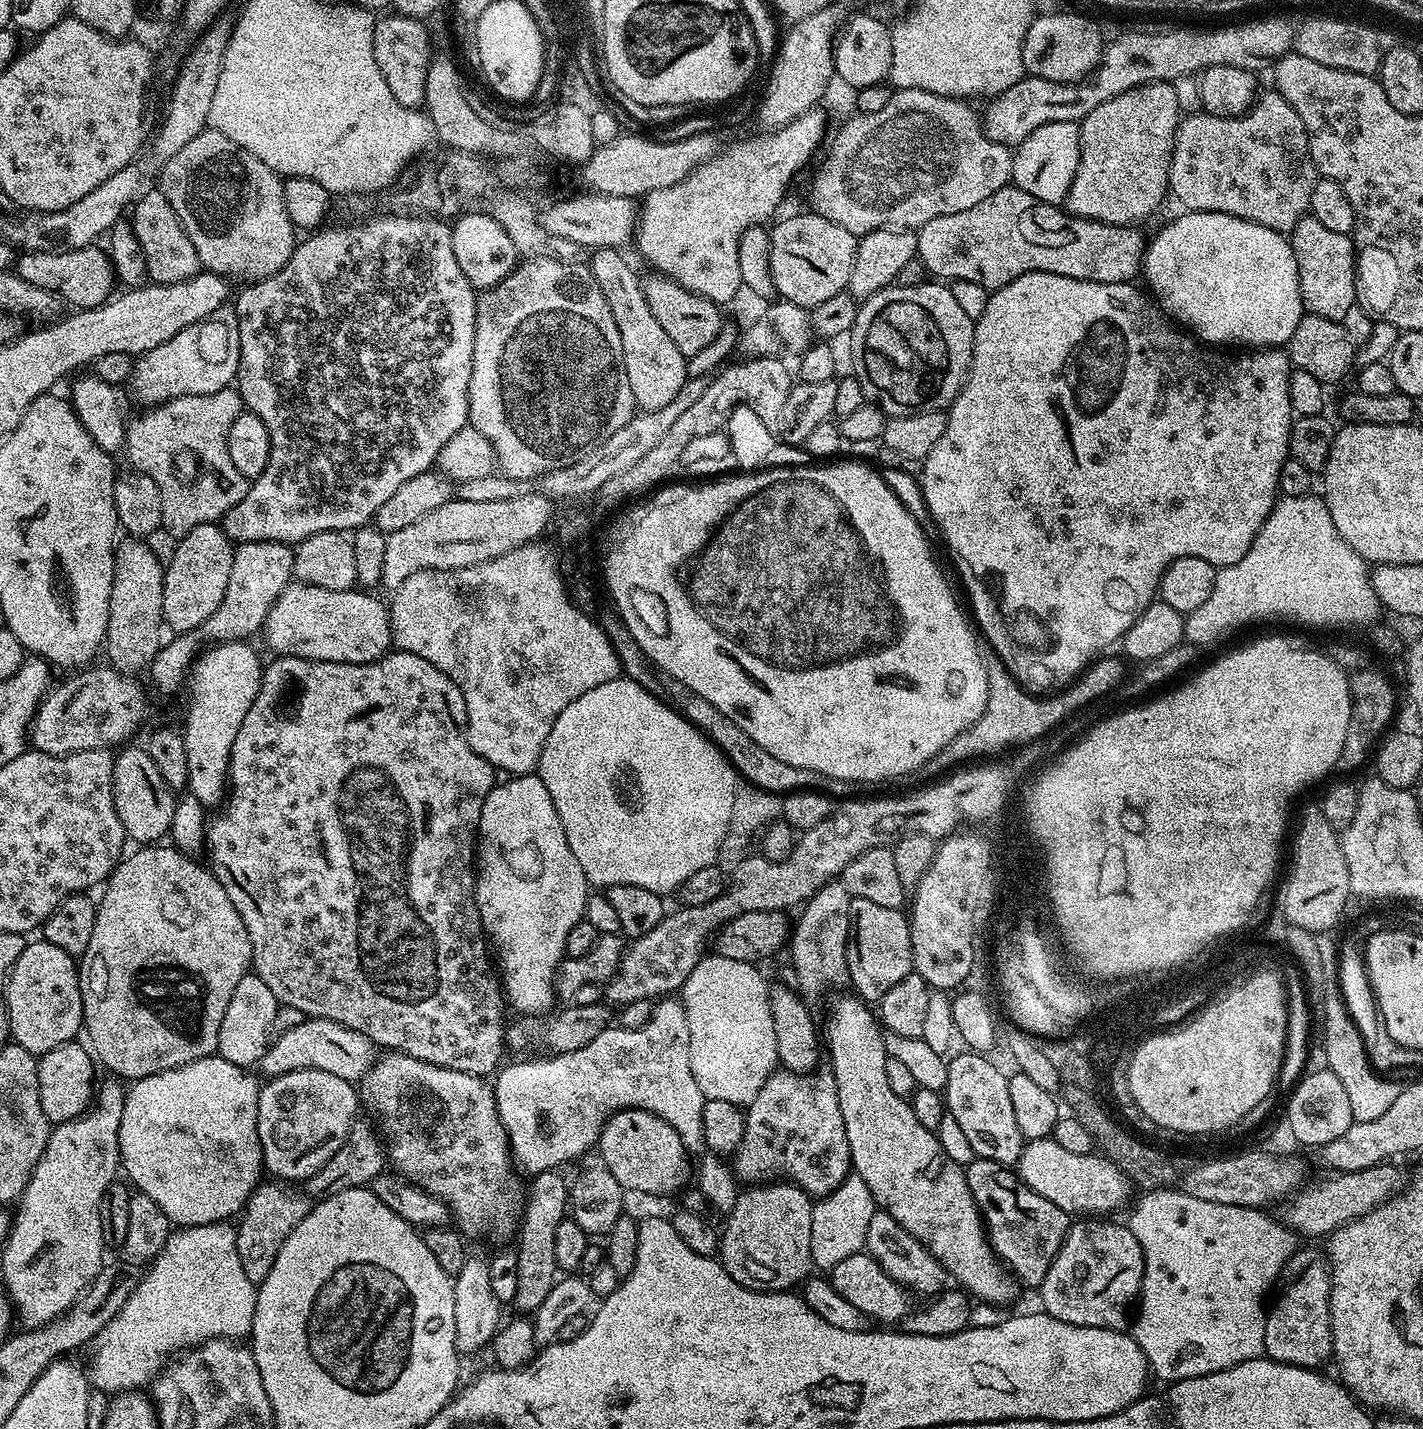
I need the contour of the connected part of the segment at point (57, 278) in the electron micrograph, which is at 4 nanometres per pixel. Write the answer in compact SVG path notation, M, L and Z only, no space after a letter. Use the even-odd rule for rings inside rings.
M89 246L69 252L25 252L16 257L14 271L33 286L45 288L59 296L73 309L93 308L113 295L114 271L109 253L100 246Z

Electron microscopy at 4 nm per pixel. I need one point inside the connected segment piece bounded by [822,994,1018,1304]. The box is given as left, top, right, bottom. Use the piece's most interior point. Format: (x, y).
(911, 1176)

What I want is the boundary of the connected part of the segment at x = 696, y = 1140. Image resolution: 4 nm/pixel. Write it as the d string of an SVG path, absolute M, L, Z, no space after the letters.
M660 998L655 1001L650 1018L642 1026L638 1026L638 1030L626 1030L619 1026L609 1026L602 1029L594 1038L590 1038L590 1042L586 1042L586 1046L582 1046L578 1050L570 1050L569 1052L557 1052L555 1054L545 1055L545 1060L524 1060L528 1058L520 1058L517 1064L505 1063L503 1067L495 1073L494 1091L496 1093L496 1109L500 1115L500 1121L504 1127L504 1135L508 1138L508 1147L512 1149L512 1159L517 1169L523 1170L528 1174L538 1172L546 1172L549 1170L560 1170L565 1166L567 1160L576 1160L583 1152L593 1151L594 1145L600 1139L600 1132L604 1129L604 1123L614 1115L615 1112L621 1112L627 1108L637 1108L638 1110L646 1110L650 1114L654 1114L658 1118L662 1118L662 1122L666 1122L670 1126L674 1126L674 1130L678 1130L678 1138L682 1138L684 1148L688 1151L689 1157L696 1158L700 1156L700 1165L694 1168L694 1184L699 1189L701 1195L709 1205L712 1204L720 1211L720 1214L726 1214L734 1206L738 1195L738 1181L735 1172L727 1163L724 1164L717 1153L706 1150L704 1143L704 1135L702 1134L702 1110L704 1109L705 1098L702 1090L698 1090L698 1082L694 1082L694 1070L690 1070L690 1028L686 1026L686 1012L683 1004L676 998Z

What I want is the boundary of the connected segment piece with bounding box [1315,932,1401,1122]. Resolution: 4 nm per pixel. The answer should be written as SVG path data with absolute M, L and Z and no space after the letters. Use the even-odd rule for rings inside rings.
M1332 932L1315 933L1318 942L1319 957L1322 958L1322 980L1318 987L1320 993L1320 1012L1324 1015L1324 1021L1320 1024L1320 1036L1324 1039L1324 1060L1327 1071L1338 1074L1338 1082L1342 1082L1342 1087L1346 1090L1348 1101L1350 1101L1350 1114L1355 1122L1371 1122L1373 1118L1379 1118L1386 1110L1390 1110L1390 1106L1394 1106L1394 1098L1398 1098L1401 1090L1399 1083L1395 1084L1392 1080L1386 1080L1383 1075L1378 1074L1373 1068L1368 1058L1366 1049L1364 1048L1362 1034L1359 1033L1358 1026L1352 1021L1346 1002L1343 1000L1343 994L1340 993L1339 986L1339 958L1337 956L1337 941Z

